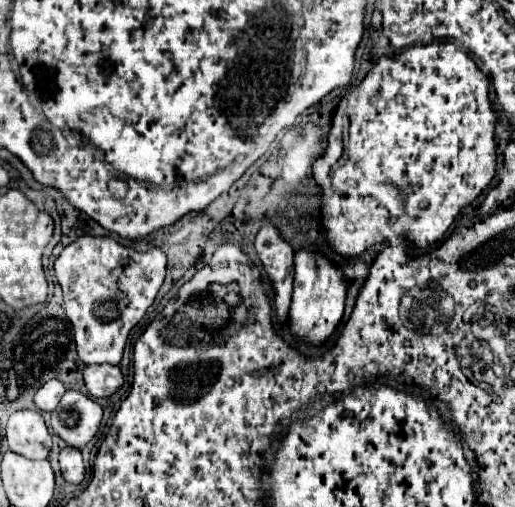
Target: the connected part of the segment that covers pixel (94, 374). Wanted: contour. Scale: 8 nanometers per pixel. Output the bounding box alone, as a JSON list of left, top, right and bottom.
[85,364,123,398]

